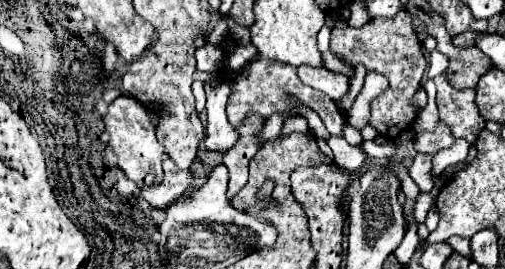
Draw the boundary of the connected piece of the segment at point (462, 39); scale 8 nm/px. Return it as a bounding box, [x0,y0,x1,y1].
[452,31,478,47]

